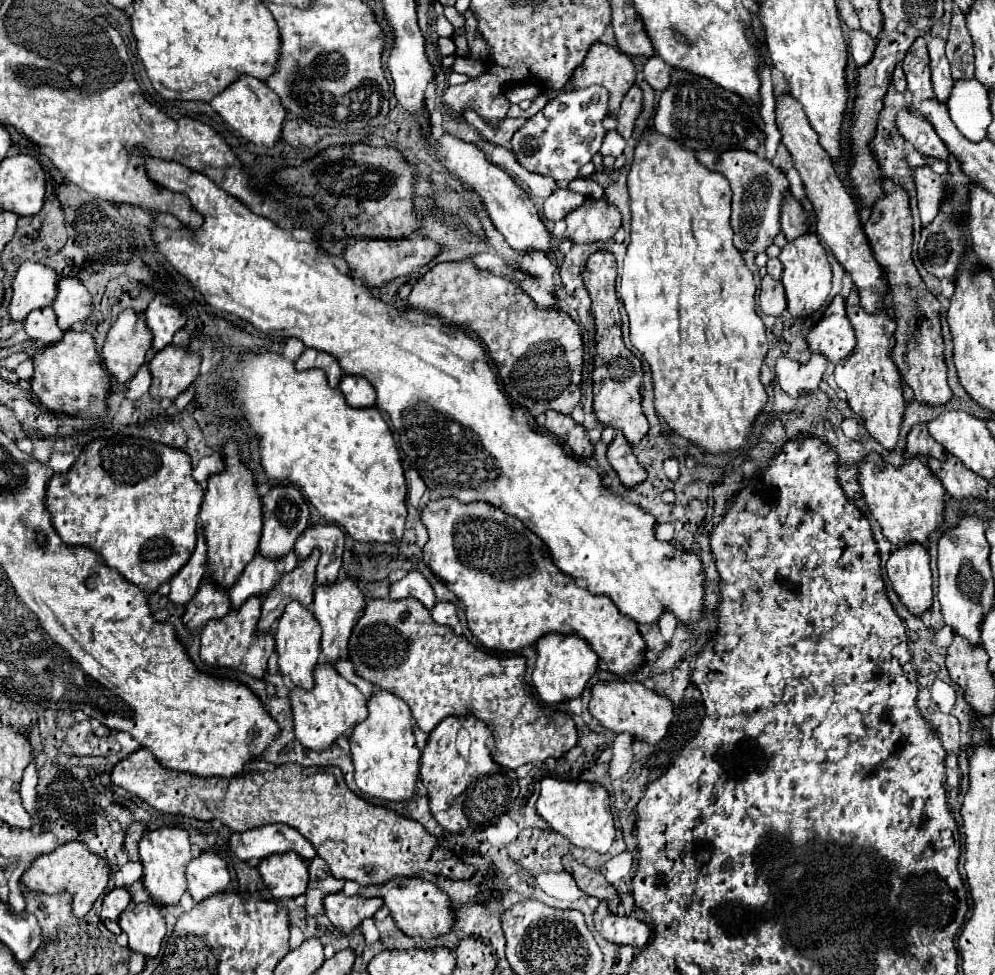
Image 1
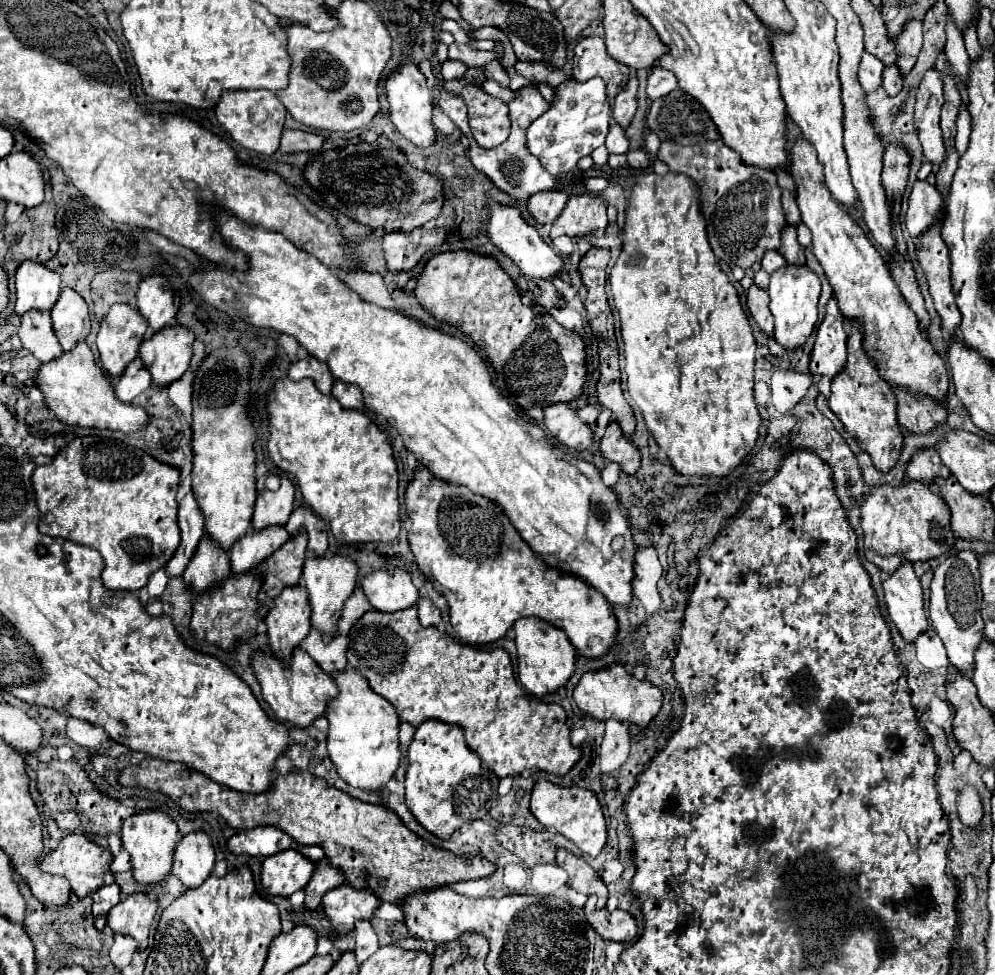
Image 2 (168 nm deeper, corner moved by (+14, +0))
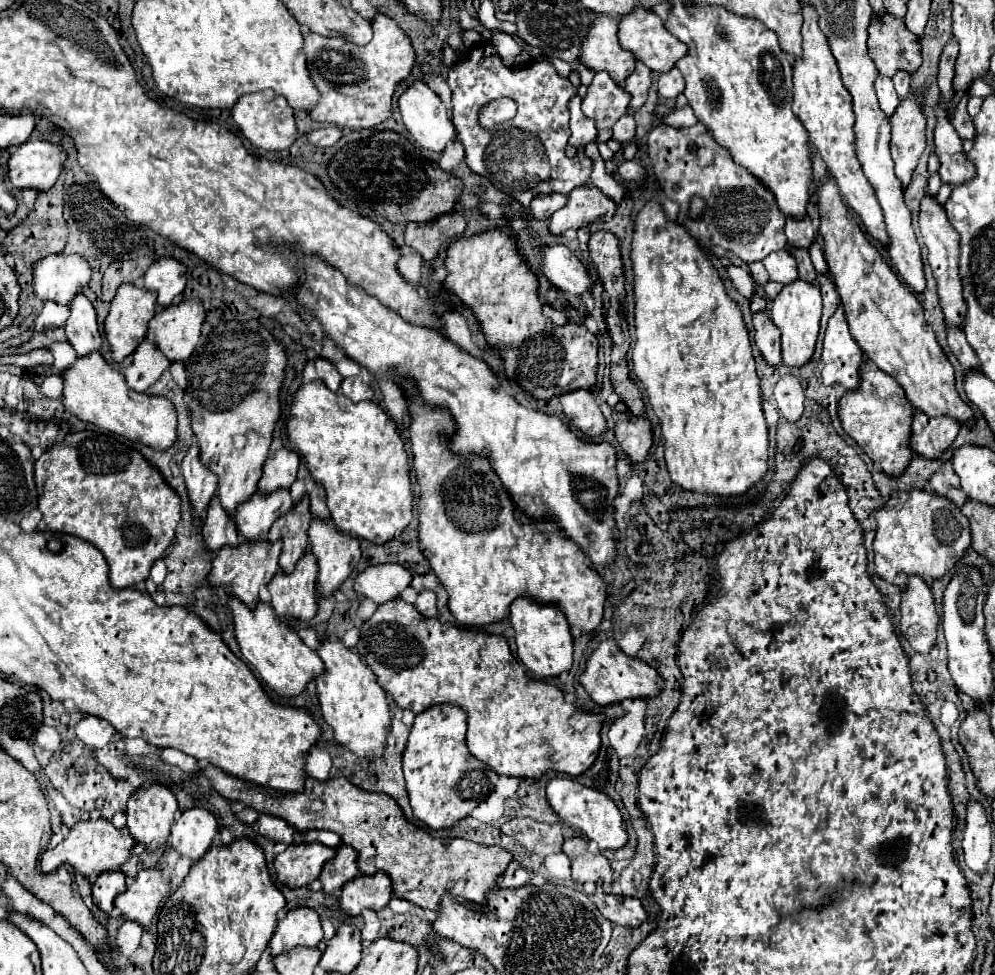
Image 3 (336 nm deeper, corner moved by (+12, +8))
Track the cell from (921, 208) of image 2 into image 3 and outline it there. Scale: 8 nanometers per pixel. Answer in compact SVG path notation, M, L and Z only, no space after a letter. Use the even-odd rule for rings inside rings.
M928 193L924 195L922 205L920 205L920 231L922 231L922 239L928 247L928 263L934 271L936 281L938 281L938 297L940 297L940 305L942 305L946 323L950 327L962 329L964 317L966 317L966 303L964 303L964 295L962 295L962 279L960 279L960 273L958 273L960 239L958 239L958 233L954 231L954 227L950 227L944 207L938 205L938 201Z

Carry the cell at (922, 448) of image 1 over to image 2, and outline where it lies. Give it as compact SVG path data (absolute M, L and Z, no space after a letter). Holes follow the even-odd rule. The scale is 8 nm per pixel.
M922 447L918 449L912 459L906 465L906 477L916 481L932 481L934 477L948 477L950 471L940 461L940 455L934 447Z

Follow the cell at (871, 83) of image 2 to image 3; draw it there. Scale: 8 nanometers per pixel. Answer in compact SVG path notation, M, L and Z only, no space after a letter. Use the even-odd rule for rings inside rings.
M878 77L878 83L876 83L876 93L878 93L878 101L880 101L880 109L884 111L884 115L890 119L894 109L898 107L900 99L892 87L892 81L886 79L886 77Z

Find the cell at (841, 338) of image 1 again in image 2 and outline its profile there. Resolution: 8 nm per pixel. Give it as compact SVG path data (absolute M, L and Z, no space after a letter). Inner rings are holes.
M832 297L826 305L826 315L816 331L816 343L810 353L810 371L816 375L834 377L846 363L846 331L844 315Z

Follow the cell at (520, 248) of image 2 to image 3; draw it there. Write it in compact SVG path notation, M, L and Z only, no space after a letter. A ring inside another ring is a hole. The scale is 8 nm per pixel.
M554 245L554 247L538 247L536 253L544 261L544 273L546 277L562 291L572 293L576 297L582 297L584 293L592 291L592 279L586 271L586 267L576 259L576 255L564 247L564 245Z

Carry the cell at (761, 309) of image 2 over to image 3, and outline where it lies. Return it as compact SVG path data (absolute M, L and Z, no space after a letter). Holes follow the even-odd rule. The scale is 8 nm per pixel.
M768 311L762 313L754 313L754 343L758 347L758 351L762 353L764 361L768 365L780 365L782 363L782 355L780 355L780 335L778 335L778 327L774 327L774 323L770 323L768 319Z

